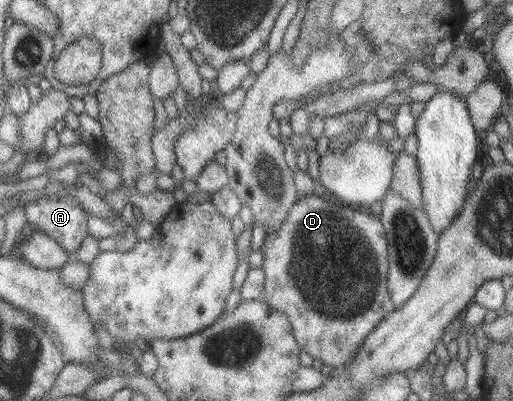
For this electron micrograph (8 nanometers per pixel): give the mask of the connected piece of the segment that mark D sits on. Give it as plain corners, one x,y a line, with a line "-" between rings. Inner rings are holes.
303,195
294,203
287,212
287,217
278,226
278,229
271,233
264,233
262,244
258,251
262,255
262,264
259,266
263,272
263,294
262,300
270,307
284,315
292,329
293,337
296,341
299,351
306,353
314,360
319,360
327,370
338,369
349,362
358,348
364,344
363,338
395,308
390,300
387,288
387,240
381,222
372,215
366,215
364,212
350,210
347,205
340,206
340,203
332,200
322,199
318,195

